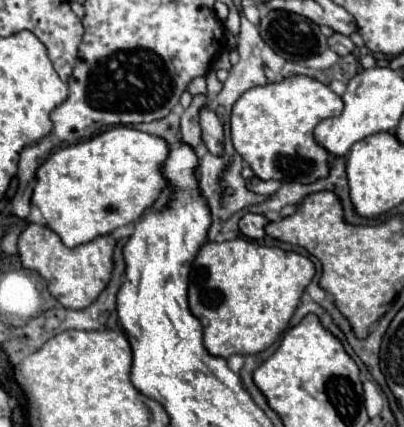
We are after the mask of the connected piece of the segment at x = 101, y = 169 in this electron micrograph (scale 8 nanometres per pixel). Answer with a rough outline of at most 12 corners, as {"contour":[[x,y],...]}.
{"contour":[[117,125],[59,148],[33,204],[73,248],[167,190],[165,138]]}

